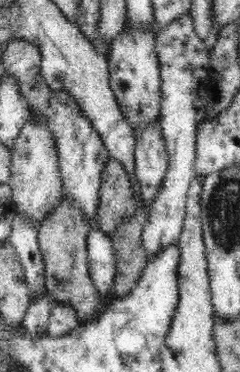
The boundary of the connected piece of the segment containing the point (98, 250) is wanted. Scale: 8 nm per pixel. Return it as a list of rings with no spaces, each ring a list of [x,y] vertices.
[[[93,226],[87,236],[87,251],[89,259],[89,275],[93,285],[105,297],[107,292],[115,288],[117,263],[115,263],[115,249],[113,242],[106,233]]]

